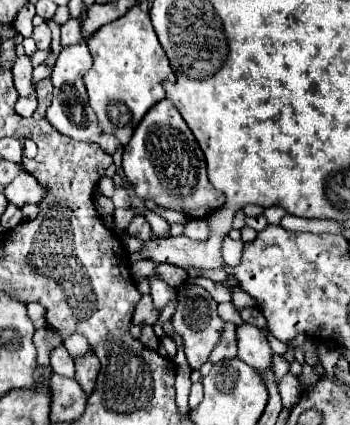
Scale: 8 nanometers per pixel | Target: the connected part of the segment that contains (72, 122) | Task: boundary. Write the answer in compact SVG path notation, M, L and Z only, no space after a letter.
M76 43L70 45L66 49L62 49L54 69L52 69L52 83L54 83L54 101L46 111L46 119L52 123L52 127L56 127L60 133L76 139L76 141L84 141L84 143L98 143L106 153L114 153L120 147L120 141L116 139L116 135L112 133L104 133L98 127L96 121L96 113L92 111L92 107L88 107L88 93L82 85L82 77L84 73L92 67L92 55L86 47L86 43Z

